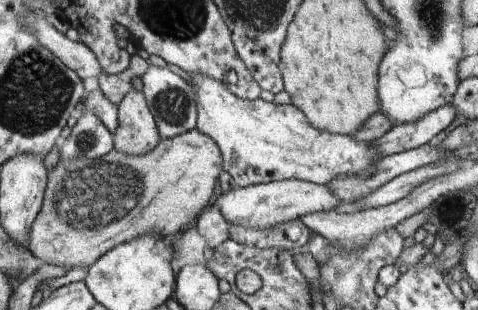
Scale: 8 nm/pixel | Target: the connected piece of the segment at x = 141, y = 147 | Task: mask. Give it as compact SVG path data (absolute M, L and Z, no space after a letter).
M131 89L118 106L117 130L112 133L114 148L127 154L147 154L161 142L153 110L142 92Z

